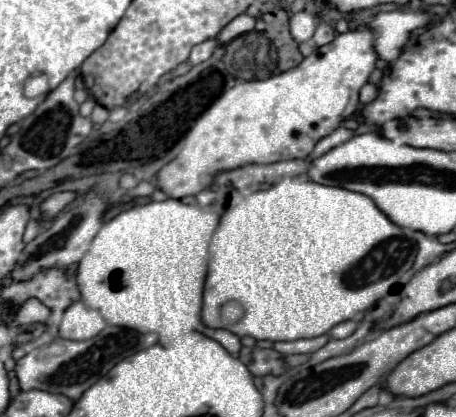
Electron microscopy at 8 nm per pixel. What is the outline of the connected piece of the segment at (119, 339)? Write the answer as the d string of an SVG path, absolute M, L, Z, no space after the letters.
M106 326L98 336L74 342L58 338L50 346L32 350L16 362L16 376L22 390L46 390L54 394L64 394L70 400L78 400L94 382L106 376L120 360L142 350L142 334L118 326Z

